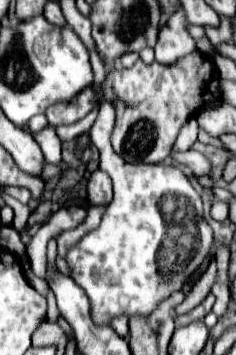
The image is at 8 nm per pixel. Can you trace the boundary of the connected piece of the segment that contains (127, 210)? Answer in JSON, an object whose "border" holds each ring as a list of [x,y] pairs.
{"border":[[[103,103],[89,133],[95,133],[95,145],[101,151],[101,169],[113,179],[113,201],[109,203],[101,225],[81,237],[67,249],[65,261],[71,269],[69,277],[87,293],[91,303],[91,317],[95,325],[109,325],[115,317],[149,317],[157,305],[171,297],[171,293],[183,291],[183,285],[209,261],[215,245],[215,233],[203,215],[203,199],[191,185],[185,171],[167,165],[139,165],[127,163],[109,145],[109,133],[115,123],[111,103]]]}

